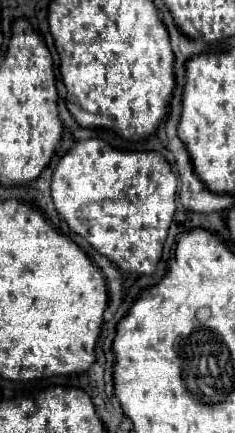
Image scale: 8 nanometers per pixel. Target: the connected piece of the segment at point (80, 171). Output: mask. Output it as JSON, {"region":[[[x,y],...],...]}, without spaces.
{"region":[[[101,139],[75,143],[75,147],[61,157],[51,183],[53,205],[57,213],[67,221],[69,229],[81,235],[97,253],[107,257],[113,265],[137,275],[153,275],[161,259],[167,229],[175,213],[175,191],[177,177],[173,175],[169,163],[161,153],[115,151]]]}

